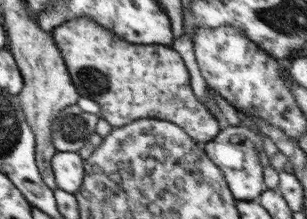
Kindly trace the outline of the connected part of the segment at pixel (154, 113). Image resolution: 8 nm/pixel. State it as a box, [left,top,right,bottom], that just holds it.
[51,17,221,143]

